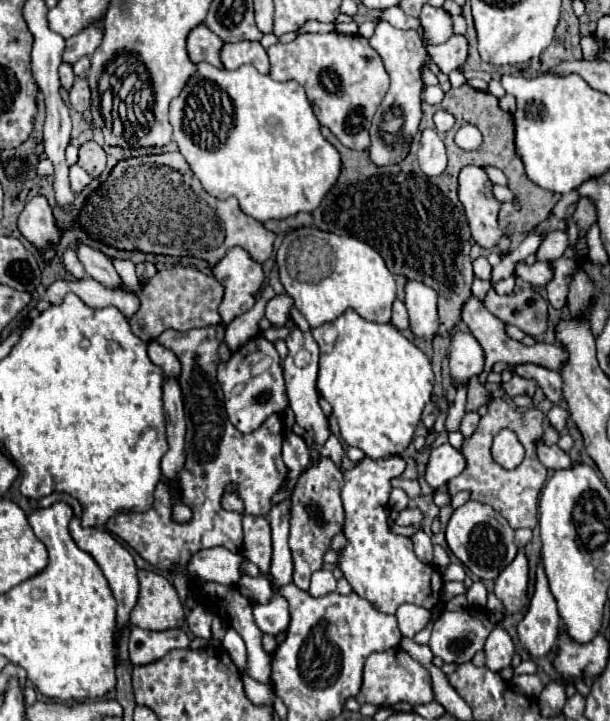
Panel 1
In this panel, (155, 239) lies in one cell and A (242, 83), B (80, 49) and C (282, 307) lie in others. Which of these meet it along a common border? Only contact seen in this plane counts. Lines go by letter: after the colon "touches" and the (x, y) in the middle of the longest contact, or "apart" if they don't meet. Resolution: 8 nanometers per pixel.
A: touches (215, 196)
B: apart
C: apart

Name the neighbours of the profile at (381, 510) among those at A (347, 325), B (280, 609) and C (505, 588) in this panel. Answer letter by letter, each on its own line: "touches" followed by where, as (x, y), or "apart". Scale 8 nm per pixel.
A: touches (381, 458)
B: apart
C: apart

